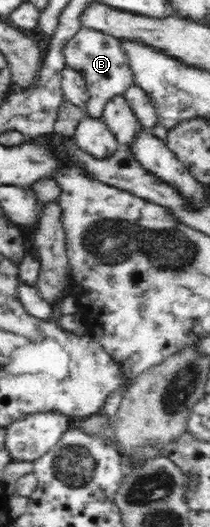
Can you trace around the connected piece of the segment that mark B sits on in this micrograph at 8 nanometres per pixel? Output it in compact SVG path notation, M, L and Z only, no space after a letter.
M80 28L70 36L61 47L61 56L66 67L81 74L89 93L88 103L84 107L85 113L100 118L108 100L123 94L128 86L134 84L133 72L123 48L121 40L95 29Z

